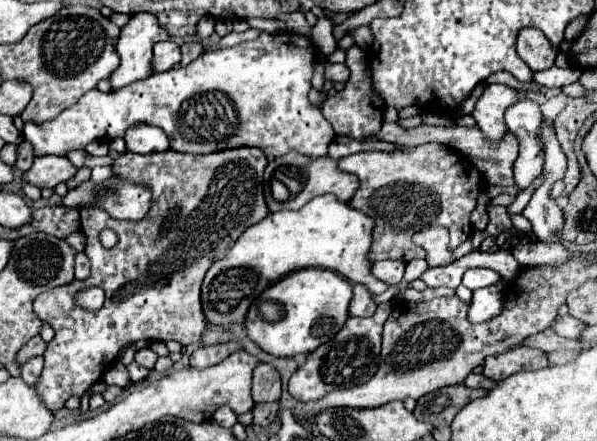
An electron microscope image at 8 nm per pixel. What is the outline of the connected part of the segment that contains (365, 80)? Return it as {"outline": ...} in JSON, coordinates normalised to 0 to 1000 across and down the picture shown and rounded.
{"outline":[[[591,100],[581,113],[578,145],[588,159],[585,186],[558,222],[544,227],[544,236],[538,240],[538,254],[554,277],[554,286],[558,286],[558,295],[561,295],[564,308],[585,308],[585,313],[595,313],[595,317],[608,317],[608,313],[621,308],[625,299],[631,299],[631,290],[638,290],[645,236],[638,236],[638,222],[621,200],[615,127],[611,127],[611,118],[598,100]]]}

